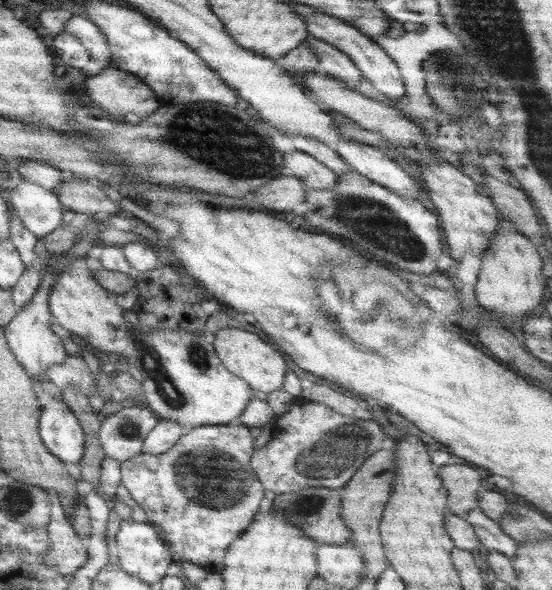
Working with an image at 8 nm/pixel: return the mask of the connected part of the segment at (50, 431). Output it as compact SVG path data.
M59 398L41 407L38 433L42 443L62 463L77 464L84 453L85 435L72 410Z

